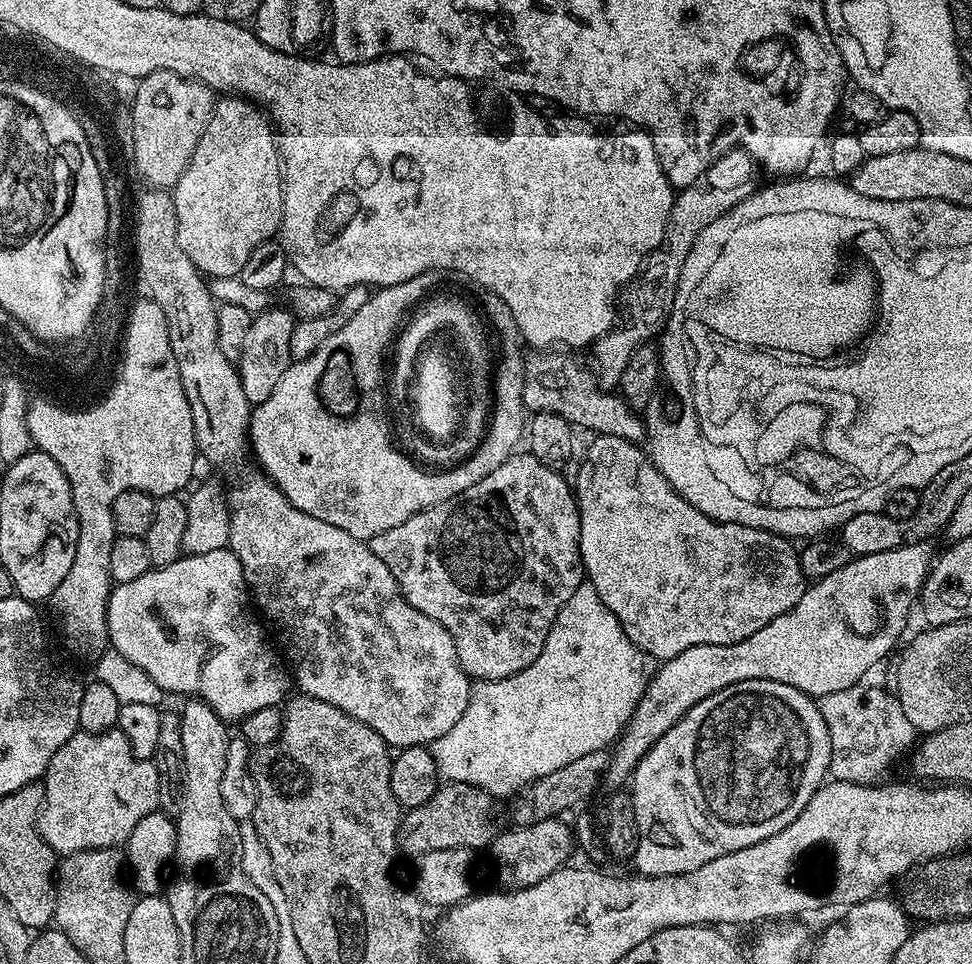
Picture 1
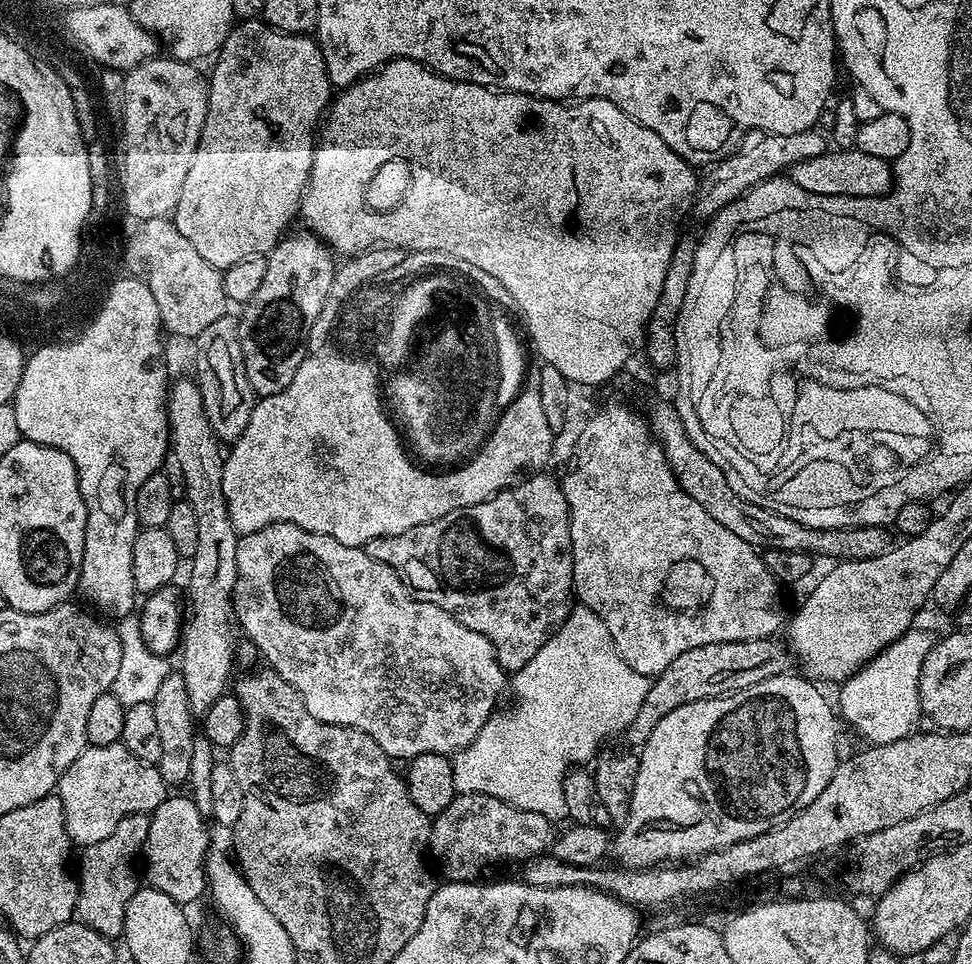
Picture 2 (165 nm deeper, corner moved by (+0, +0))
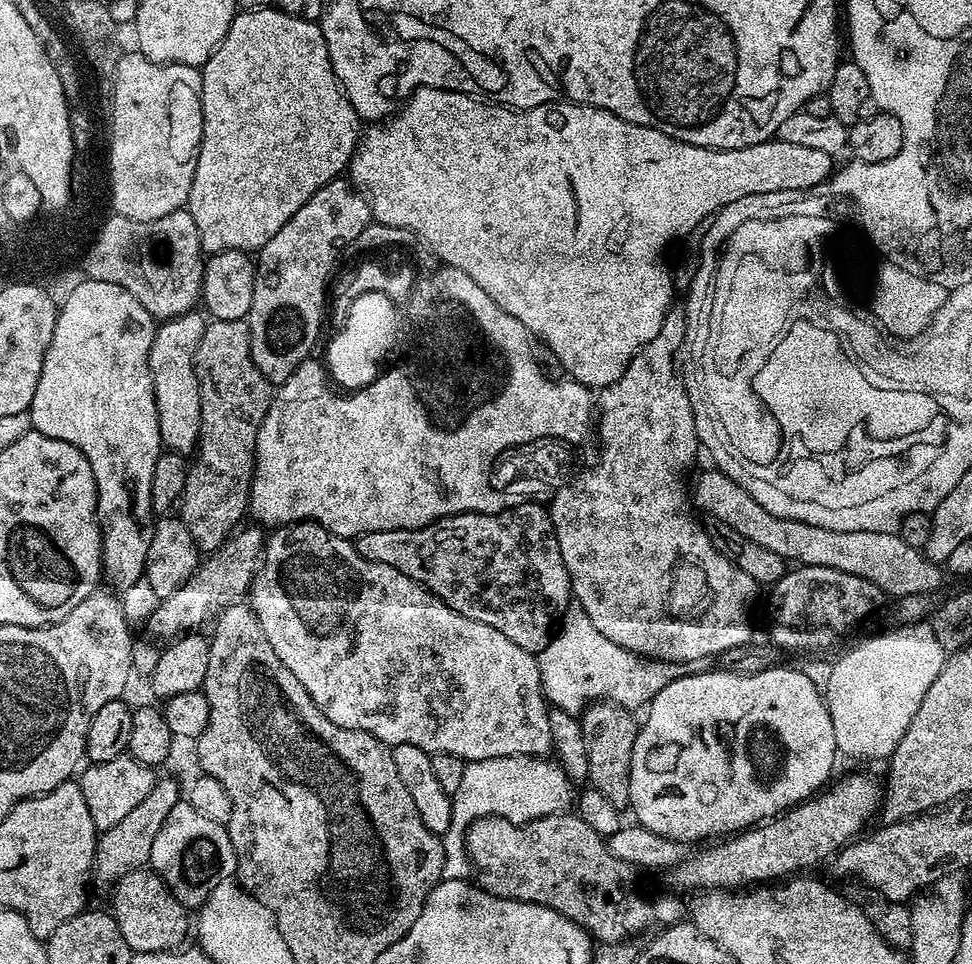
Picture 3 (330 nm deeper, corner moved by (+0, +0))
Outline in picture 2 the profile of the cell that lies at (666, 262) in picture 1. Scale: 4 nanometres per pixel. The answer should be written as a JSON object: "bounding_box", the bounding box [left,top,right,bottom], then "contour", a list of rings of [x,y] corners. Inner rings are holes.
{"bounding_box":[694,130,830,218],"contour":[[[748,130],[743,133],[744,141],[740,144],[740,152],[728,156],[720,165],[717,163],[711,169],[708,177],[701,179],[694,201],[695,215],[711,218],[718,210],[722,210],[730,202],[734,202],[743,194],[749,192],[756,184],[787,173],[798,162],[806,162],[809,158],[818,158],[829,151],[830,140],[820,130],[799,132],[798,134],[774,134],[763,130]],[[717,167],[717,168],[716,168]],[[716,168],[716,169],[715,169]]]}

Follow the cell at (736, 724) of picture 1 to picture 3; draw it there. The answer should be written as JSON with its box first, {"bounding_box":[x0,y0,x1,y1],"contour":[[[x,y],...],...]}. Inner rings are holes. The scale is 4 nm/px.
{"bounding_box":[630,666,838,842],"contour":[[[773,666],[771,668],[764,668],[760,672],[749,672],[747,674],[739,670],[731,670],[732,672],[715,672],[709,670],[706,672],[699,672],[693,676],[683,676],[674,682],[670,682],[670,686],[662,686],[662,690],[658,690],[656,697],[647,705],[648,717],[642,720],[639,725],[636,741],[634,742],[634,754],[630,758],[630,812],[633,812],[635,823],[641,824],[646,830],[654,830],[654,834],[662,834],[666,838],[674,838],[675,840],[683,840],[691,842],[691,840],[704,840],[700,842],[708,842],[713,838],[724,838],[729,834],[743,832],[746,828],[751,828],[761,822],[767,822],[785,812],[789,808],[795,808],[796,805],[804,803],[805,800],[815,797],[829,783],[830,777],[828,775],[832,772],[832,767],[838,761],[838,753],[836,750],[836,743],[834,742],[834,722],[830,722],[830,714],[828,713],[827,703],[822,695],[821,689],[816,689],[816,684],[804,672],[795,672],[792,668],[780,668],[781,666]]]}

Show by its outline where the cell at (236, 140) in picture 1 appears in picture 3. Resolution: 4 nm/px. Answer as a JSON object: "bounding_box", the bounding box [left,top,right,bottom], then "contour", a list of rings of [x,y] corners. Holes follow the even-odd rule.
{"bounding_box":[186,6,362,254],"contour":[[[275,6],[249,12],[237,11],[235,18],[230,22],[230,30],[226,30],[226,38],[222,38],[220,45],[212,52],[212,56],[200,68],[200,77],[202,78],[204,125],[200,153],[196,159],[192,189],[188,195],[186,207],[188,213],[194,218],[194,226],[198,226],[200,246],[205,253],[238,250],[252,254],[262,246],[266,246],[266,242],[270,242],[270,238],[274,238],[274,234],[278,234],[278,230],[282,230],[282,226],[286,226],[286,222],[290,222],[290,218],[294,218],[294,214],[302,210],[304,203],[319,188],[337,179],[352,163],[352,156],[356,152],[357,143],[362,135],[362,121],[356,115],[354,106],[350,106],[350,102],[344,97],[344,90],[340,83],[336,81],[330,54],[326,50],[326,38],[322,34],[319,23],[314,20],[294,18]]]}

